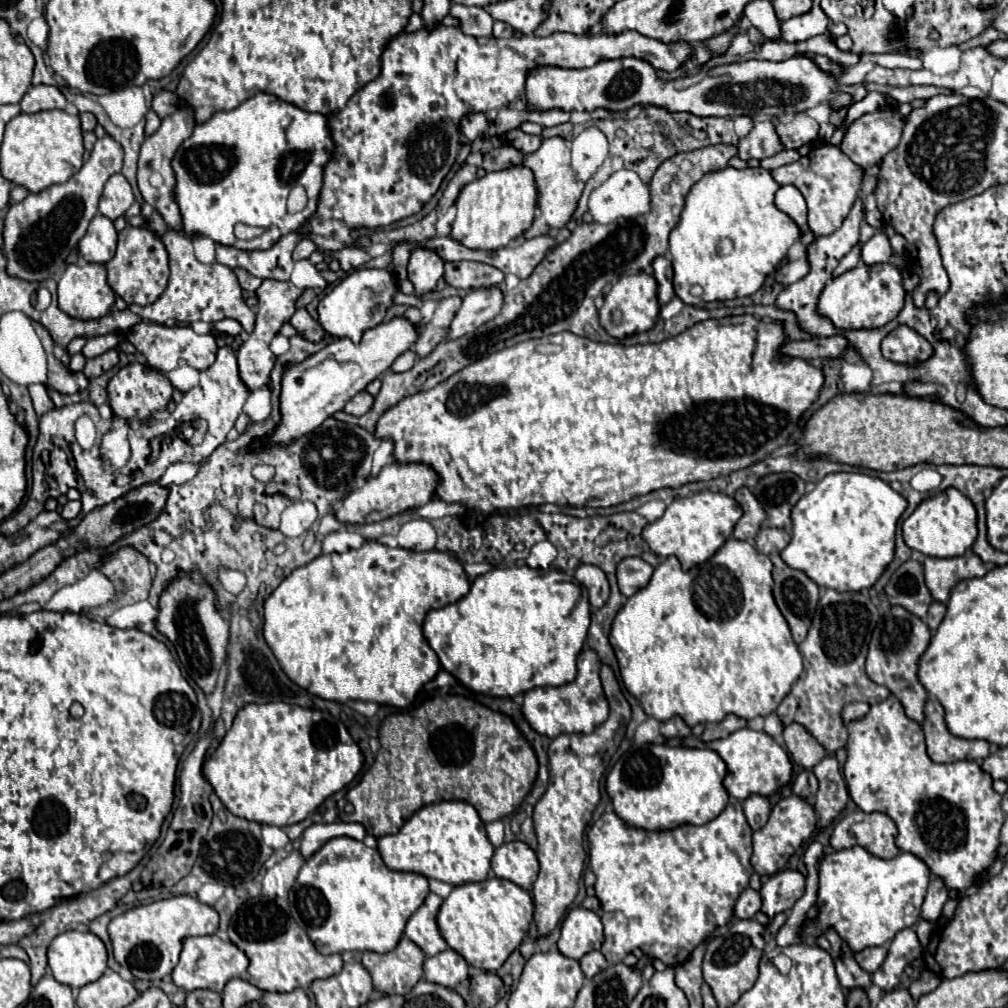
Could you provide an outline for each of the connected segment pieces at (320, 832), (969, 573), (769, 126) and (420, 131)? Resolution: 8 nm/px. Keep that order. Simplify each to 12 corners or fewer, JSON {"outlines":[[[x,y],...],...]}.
{"outlines":[[[313,824],[301,840],[303,858],[313,856],[327,840],[349,836],[363,840],[361,824]],[[973,552],[925,558],[925,584],[941,604],[957,580],[985,576]],[[777,120],[755,122],[739,140],[741,160],[763,160],[783,150]],[[403,32],[329,116],[315,216],[377,228],[417,214],[459,120],[523,96],[535,66],[685,44],[621,36]]]}

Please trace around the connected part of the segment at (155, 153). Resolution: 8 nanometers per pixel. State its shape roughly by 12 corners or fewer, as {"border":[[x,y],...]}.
{"border":[[189,106],[161,120],[137,164],[143,200],[181,230],[171,160],[193,134]]}

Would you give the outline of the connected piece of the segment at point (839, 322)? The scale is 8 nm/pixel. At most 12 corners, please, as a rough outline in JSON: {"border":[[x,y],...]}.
{"border":[[859,264],[823,288],[837,330],[873,330],[901,312],[893,264]]}

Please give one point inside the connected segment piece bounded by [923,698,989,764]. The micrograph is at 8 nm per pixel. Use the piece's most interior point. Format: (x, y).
(942, 746)

